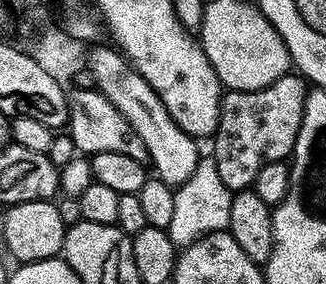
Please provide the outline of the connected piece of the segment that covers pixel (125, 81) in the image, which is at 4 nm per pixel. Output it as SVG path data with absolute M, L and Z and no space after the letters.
M100 45L89 47L88 67L95 76L96 88L105 96L108 104L112 104L112 108L116 108L116 112L120 112L120 116L124 116L124 120L132 124L136 136L144 140L146 156L152 170L154 165L153 173L163 178L168 185L177 188L184 184L184 180L188 180L188 176L192 176L192 171L196 168L200 157L199 143L191 134L184 132L180 124L176 124L176 120L172 120L160 96L151 88L148 80L144 80L144 76L140 76L140 72L130 65L125 54L113 45Z

